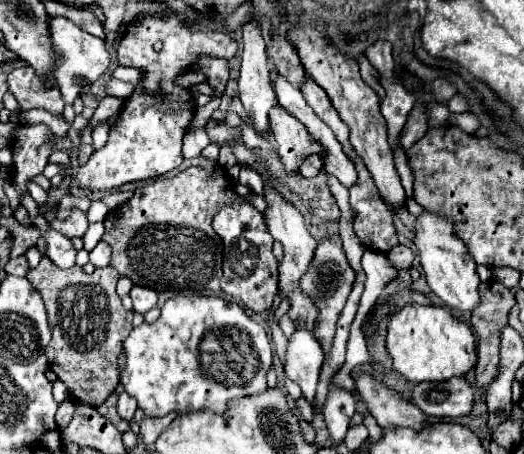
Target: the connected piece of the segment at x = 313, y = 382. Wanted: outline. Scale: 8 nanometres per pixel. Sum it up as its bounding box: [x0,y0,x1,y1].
[287,330,323,404]

